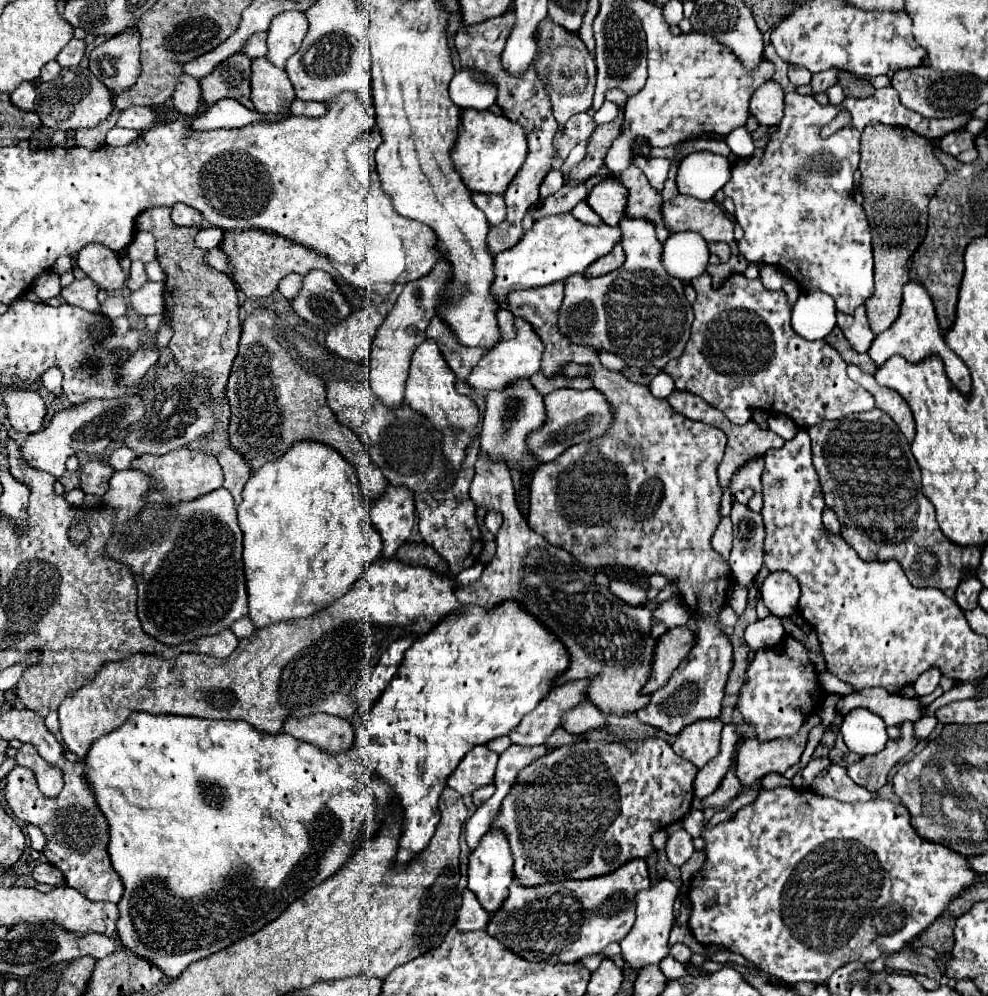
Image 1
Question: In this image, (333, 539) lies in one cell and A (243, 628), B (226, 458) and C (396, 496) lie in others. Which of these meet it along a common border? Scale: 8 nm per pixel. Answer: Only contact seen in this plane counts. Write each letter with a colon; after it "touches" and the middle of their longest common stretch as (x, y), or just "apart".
A: touches (251, 621)
B: touches (242, 491)
C: touches (376, 531)

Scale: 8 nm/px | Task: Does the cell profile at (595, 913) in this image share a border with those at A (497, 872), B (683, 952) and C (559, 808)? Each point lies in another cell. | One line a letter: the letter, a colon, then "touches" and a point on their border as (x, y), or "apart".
A: touches (504, 900)
B: apart
C: touches (577, 879)

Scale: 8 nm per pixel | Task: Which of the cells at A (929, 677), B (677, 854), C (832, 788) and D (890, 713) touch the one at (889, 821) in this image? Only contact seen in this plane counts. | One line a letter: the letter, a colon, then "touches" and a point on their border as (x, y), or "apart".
A: apart
B: touches (688, 833)
C: touches (839, 799)
D: apart

